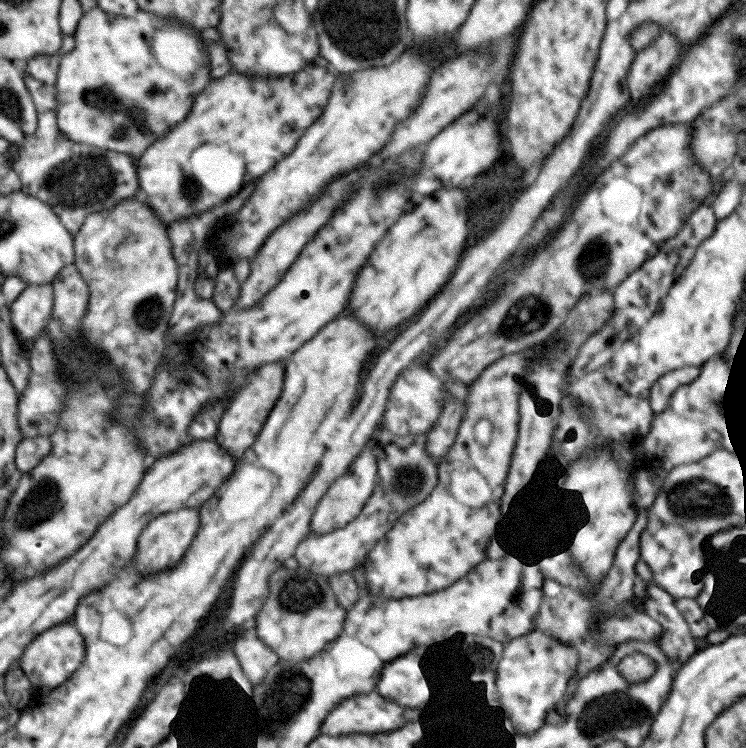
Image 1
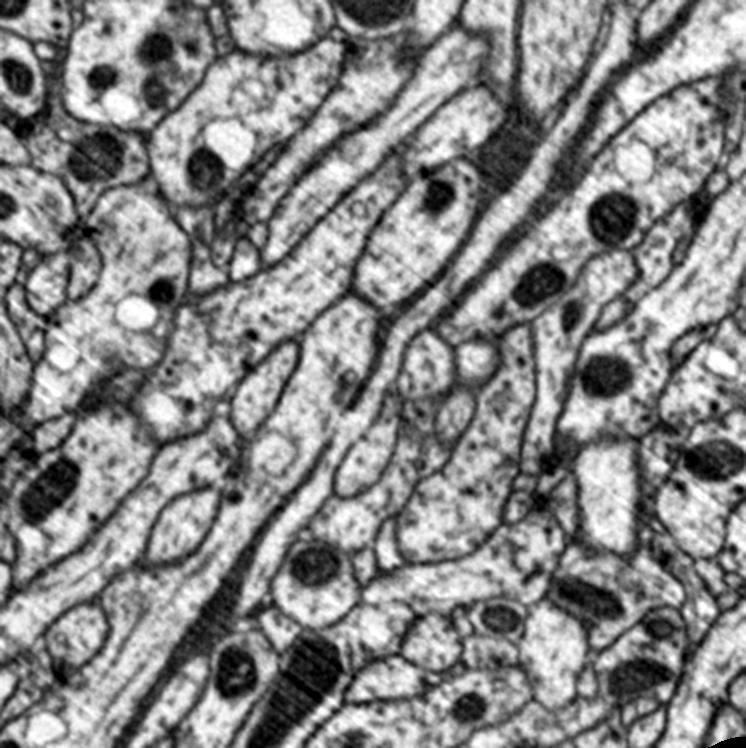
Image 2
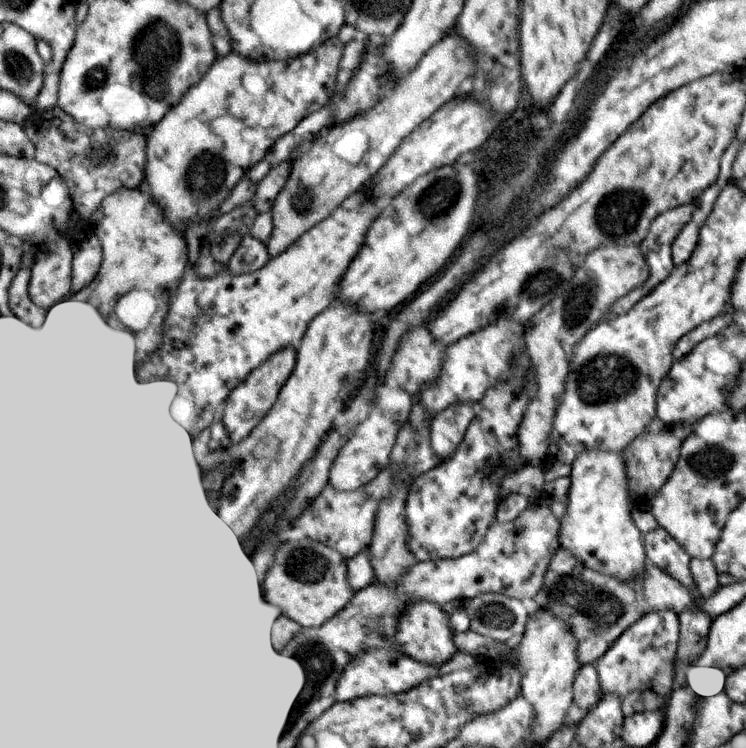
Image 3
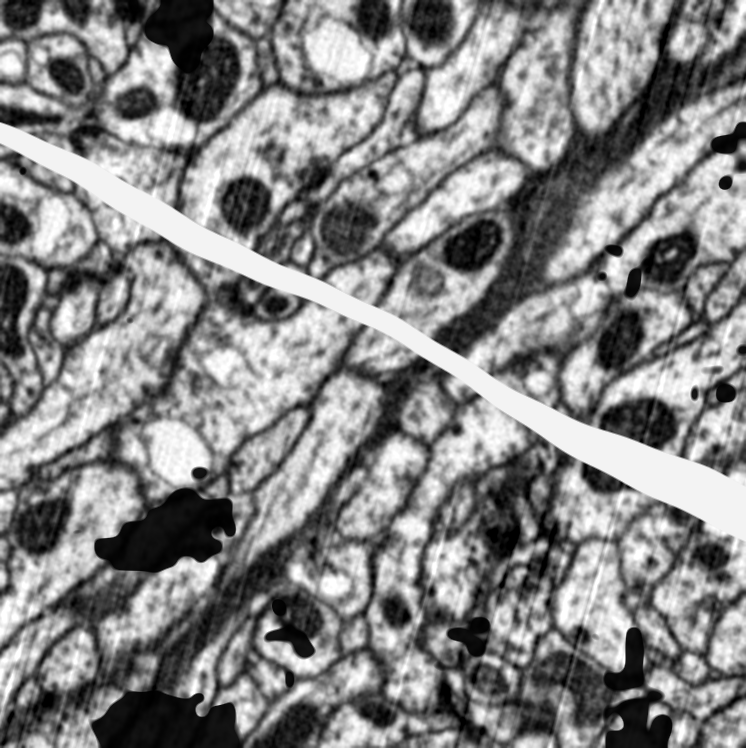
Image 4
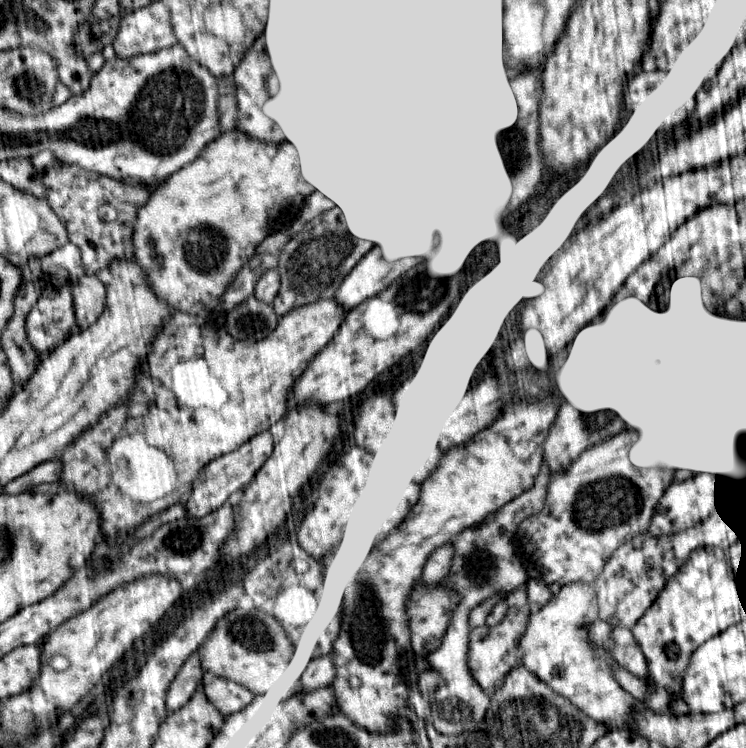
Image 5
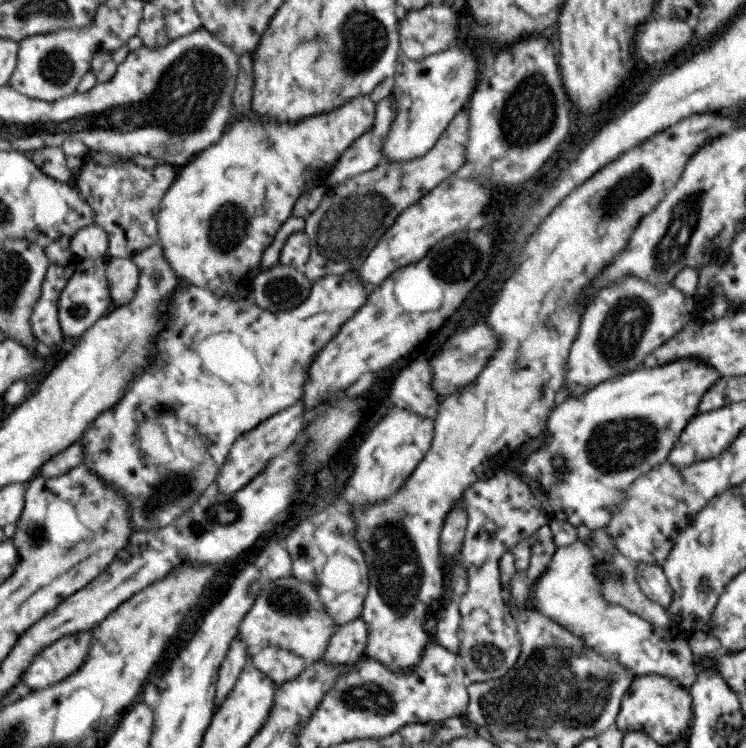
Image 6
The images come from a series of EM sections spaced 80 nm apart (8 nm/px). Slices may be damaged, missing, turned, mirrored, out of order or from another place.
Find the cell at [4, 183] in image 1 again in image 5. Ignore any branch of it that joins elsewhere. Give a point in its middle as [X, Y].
[22, 173]

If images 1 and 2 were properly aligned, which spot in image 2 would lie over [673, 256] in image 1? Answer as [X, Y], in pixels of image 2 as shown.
[689, 215]

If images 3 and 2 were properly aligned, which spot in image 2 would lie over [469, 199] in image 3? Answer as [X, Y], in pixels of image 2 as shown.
[467, 201]

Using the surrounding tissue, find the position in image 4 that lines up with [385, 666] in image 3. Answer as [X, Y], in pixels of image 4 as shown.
[380, 724]

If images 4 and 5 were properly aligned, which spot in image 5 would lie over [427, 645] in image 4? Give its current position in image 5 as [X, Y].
[399, 679]

